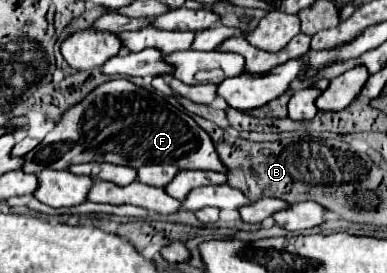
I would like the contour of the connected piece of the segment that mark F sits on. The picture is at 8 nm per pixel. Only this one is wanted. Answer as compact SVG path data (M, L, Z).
M127 78L105 82L83 102L67 110L43 142L27 152L23 160L21 170L27 174L37 174L43 168L67 170L71 164L91 160L127 164L131 168L143 164L173 164L181 170L227 170L219 162L209 134L187 112L175 108L165 96L139 88Z

